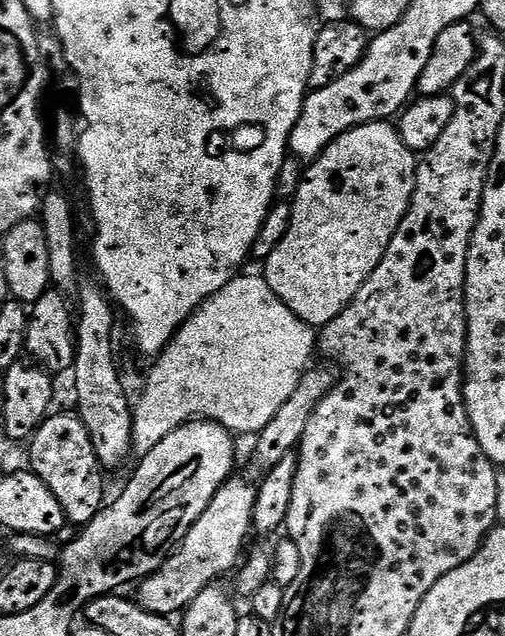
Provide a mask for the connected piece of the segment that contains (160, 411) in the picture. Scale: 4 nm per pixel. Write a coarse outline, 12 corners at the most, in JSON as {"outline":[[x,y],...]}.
{"outline":[[263,275],[190,317],[134,404],[133,449],[189,420],[259,434],[318,336]]}

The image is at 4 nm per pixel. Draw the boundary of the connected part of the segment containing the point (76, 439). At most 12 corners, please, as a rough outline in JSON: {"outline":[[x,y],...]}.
{"outline":[[49,415],[30,468],[83,526],[105,507],[105,473],[79,415]]}

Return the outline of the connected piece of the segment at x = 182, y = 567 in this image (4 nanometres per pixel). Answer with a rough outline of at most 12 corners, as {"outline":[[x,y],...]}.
{"outline":[[229,479],[138,603],[175,617],[231,573],[258,488]]}

